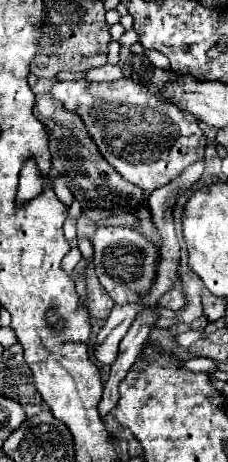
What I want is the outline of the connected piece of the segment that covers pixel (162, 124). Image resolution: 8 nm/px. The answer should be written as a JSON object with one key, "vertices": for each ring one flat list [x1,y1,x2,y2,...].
{"vertices":[[80,78,58,82,52,86,50,96,66,110,80,116,104,160,108,160,124,180,146,192,168,184,186,166,204,158,206,136,200,130,198,120,162,100,162,96,148,92,134,80,88,82,86,78]]}

